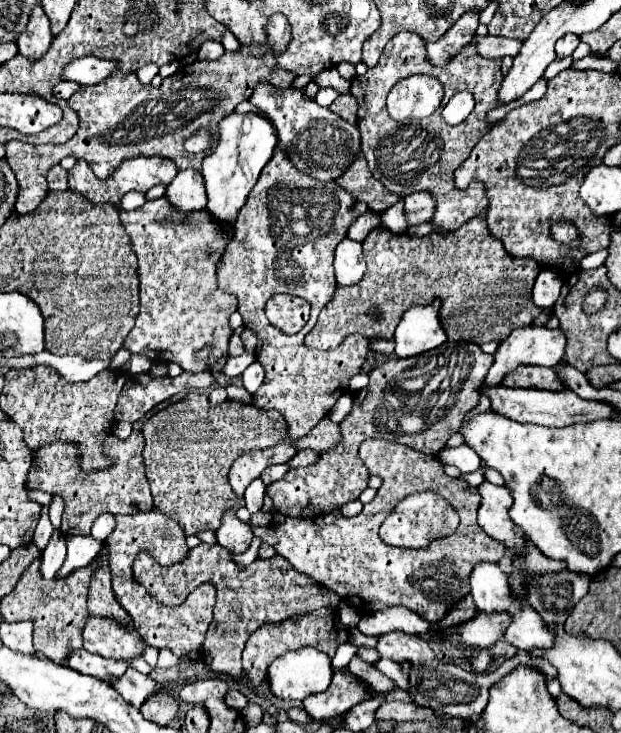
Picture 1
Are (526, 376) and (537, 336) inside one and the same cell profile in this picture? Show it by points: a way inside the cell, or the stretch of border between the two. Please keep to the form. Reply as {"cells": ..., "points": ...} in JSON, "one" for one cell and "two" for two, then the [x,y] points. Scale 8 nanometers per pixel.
{"cells":"two","points":[[502,384],[505,377],[509,376],[509,373],[512,373],[515,369],[520,368],[520,366],[538,365],[539,367],[557,368]]}

